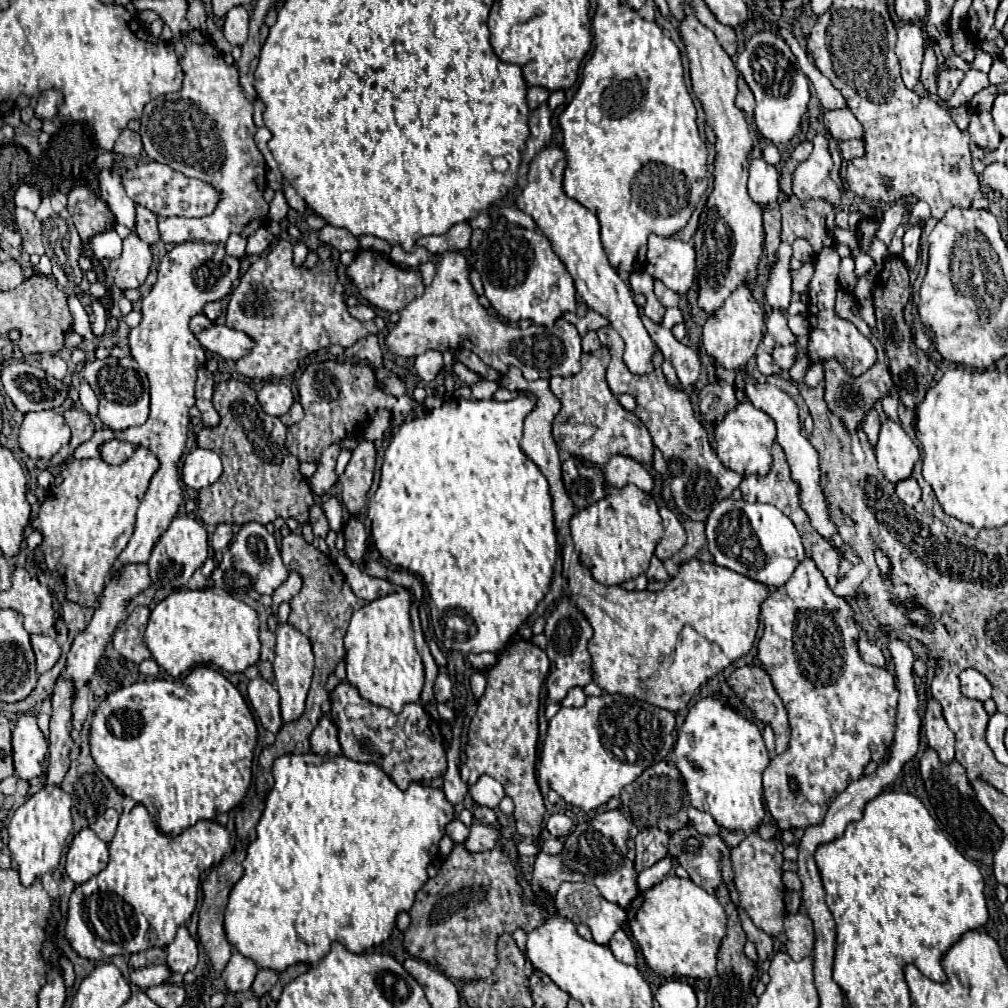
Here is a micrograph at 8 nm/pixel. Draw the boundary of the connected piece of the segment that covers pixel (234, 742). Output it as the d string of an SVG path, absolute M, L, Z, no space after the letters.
M205 665L183 679L145 679L113 691L95 709L89 733L91 757L99 771L117 791L141 803L167 835L179 835L201 819L215 819L245 797L252 781L255 743L257 725L245 699L227 677Z

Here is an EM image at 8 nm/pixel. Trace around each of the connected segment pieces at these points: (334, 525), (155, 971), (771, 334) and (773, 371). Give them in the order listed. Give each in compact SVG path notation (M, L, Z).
M327 497L325 501L323 501L323 511L325 511L325 517L327 517L327 521L329 521L329 527L333 529L333 531L337 531L337 549L339 549L339 553L341 555L345 555L343 553L343 535L341 535L341 505L339 505L339 501L335 499L335 497Z
M155 965L155 967L143 967L143 969L135 969L131 971L131 981L141 987L153 987L153 985L161 985L171 977L171 969L167 965Z
M767 309L767 331L763 337L765 347L777 347L777 345L787 345L795 343L795 335L791 333L787 325L787 315L781 309Z
M759 351L759 355L757 355L757 369L763 375L779 375L781 373L781 369L777 367L777 363L771 359L771 355L767 351Z

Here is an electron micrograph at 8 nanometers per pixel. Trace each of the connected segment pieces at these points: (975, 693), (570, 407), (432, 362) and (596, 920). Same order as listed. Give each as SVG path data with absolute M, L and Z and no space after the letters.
M965 669L959 675L961 679L961 687L963 687L963 695L967 695L969 699L979 699L979 701L987 701L991 697L991 683L985 675L981 675L977 669Z
M607 347L581 355L581 371L571 379L553 383L553 395L561 401L561 409L553 421L553 439L559 449L569 455L579 455L597 467L605 467L613 455L625 455L641 465L653 461L653 443L649 431L627 409L621 407L617 397L607 385L607 365L611 355Z
M427 351L415 359L415 371L423 381L433 381L443 369L443 357L439 351Z
M563 883L555 895L555 905L559 915L575 925L589 925L595 943L603 945L609 945L627 917L619 905L607 903L593 883Z

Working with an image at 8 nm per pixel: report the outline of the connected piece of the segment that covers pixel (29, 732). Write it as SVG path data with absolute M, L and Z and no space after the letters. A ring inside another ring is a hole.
M21 713L13 729L13 763L21 779L31 781L43 773L47 739L33 713Z

